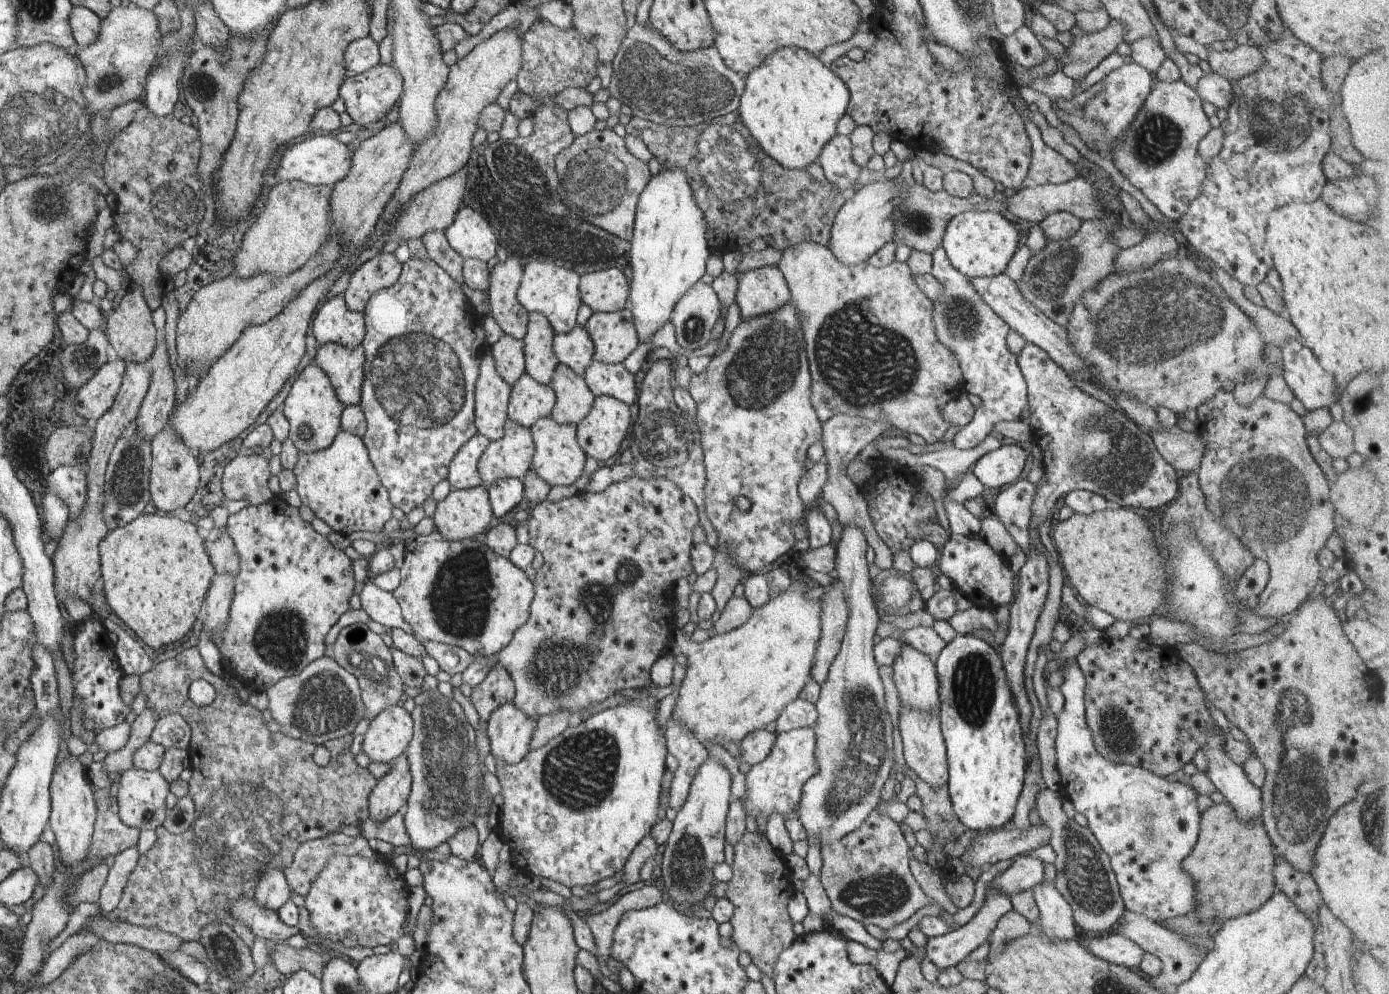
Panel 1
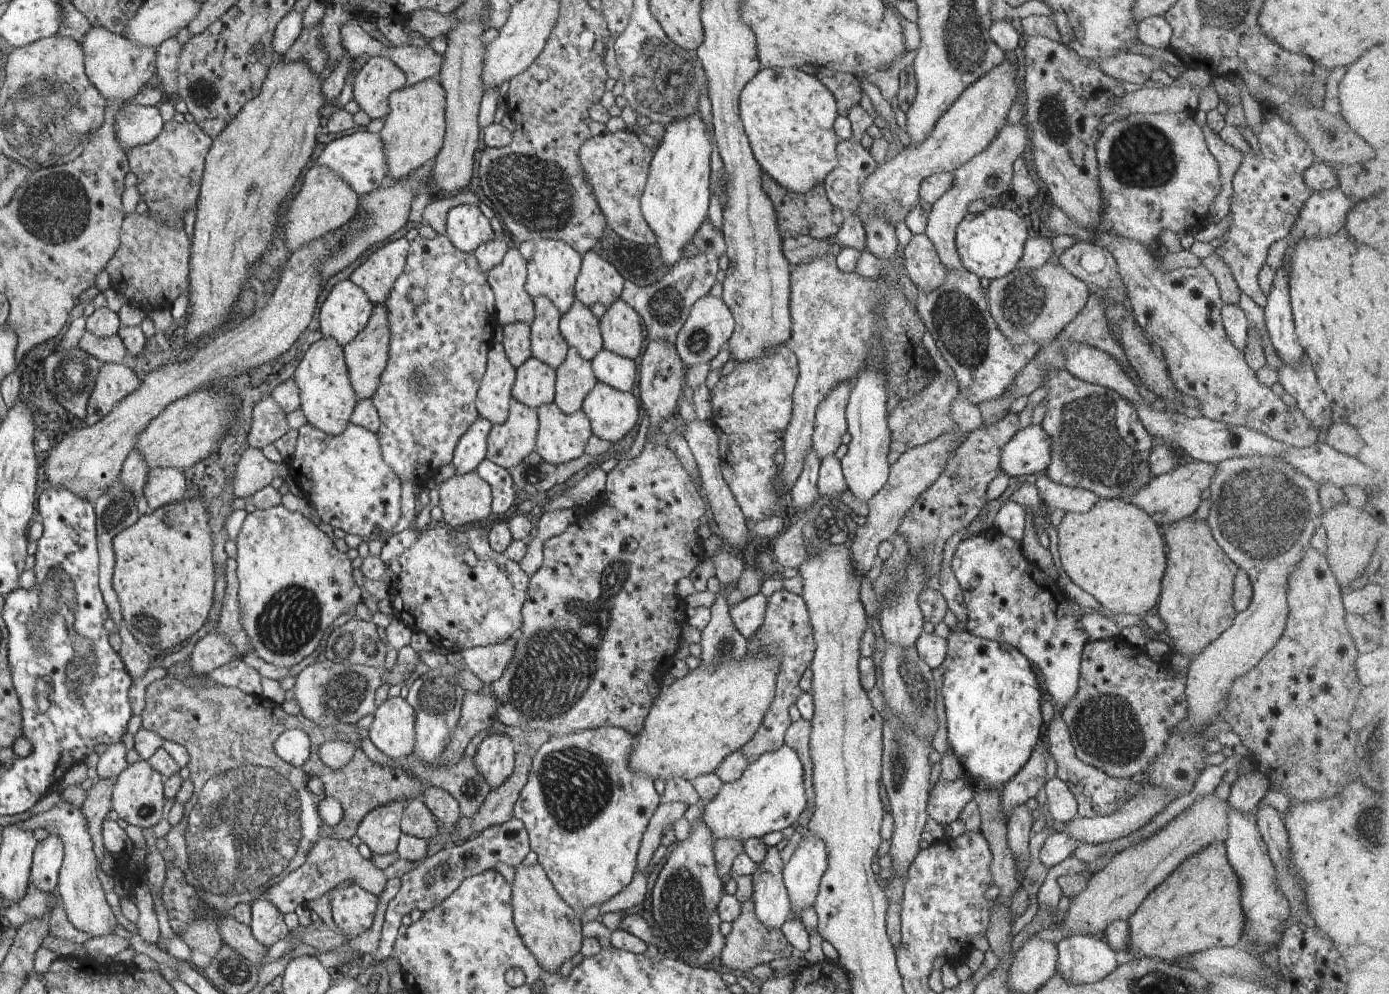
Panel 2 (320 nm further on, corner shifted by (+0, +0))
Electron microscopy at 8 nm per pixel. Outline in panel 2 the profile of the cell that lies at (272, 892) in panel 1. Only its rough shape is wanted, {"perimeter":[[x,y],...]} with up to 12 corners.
{"perimeter":[[267,898],[250,904],[252,938],[270,947],[288,936]]}

